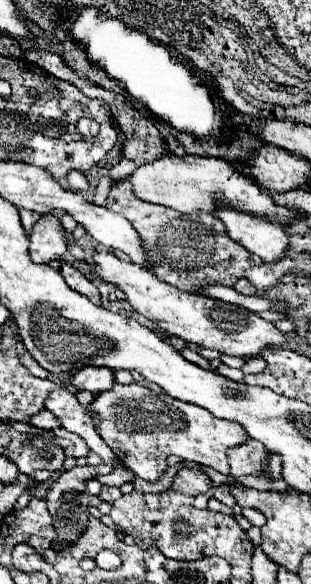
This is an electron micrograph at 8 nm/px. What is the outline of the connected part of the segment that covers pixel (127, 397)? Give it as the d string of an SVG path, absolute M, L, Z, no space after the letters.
M114 383L110 391L104 391L96 397L92 409L100 415L100 425L96 431L106 445L130 471L152 483L164 473L168 455L178 455L186 461L196 461L220 471L222 475L228 475L230 465L226 451L248 441L242 425L216 419L206 409L168 397L166 393L156 395L140 383Z

